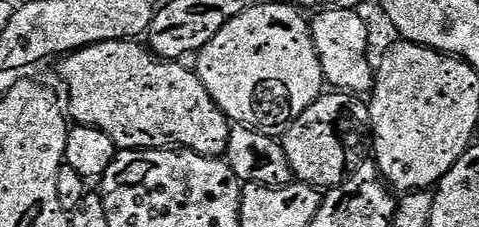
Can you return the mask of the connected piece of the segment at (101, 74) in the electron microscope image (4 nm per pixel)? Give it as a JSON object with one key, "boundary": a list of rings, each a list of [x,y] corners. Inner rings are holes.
{"boundary":[[[126,40],[74,50],[59,65],[69,89],[67,110],[72,121],[107,132],[121,150],[180,148],[221,158],[229,149],[231,119],[207,92],[196,69],[188,70],[184,61],[156,57],[148,45]]]}

